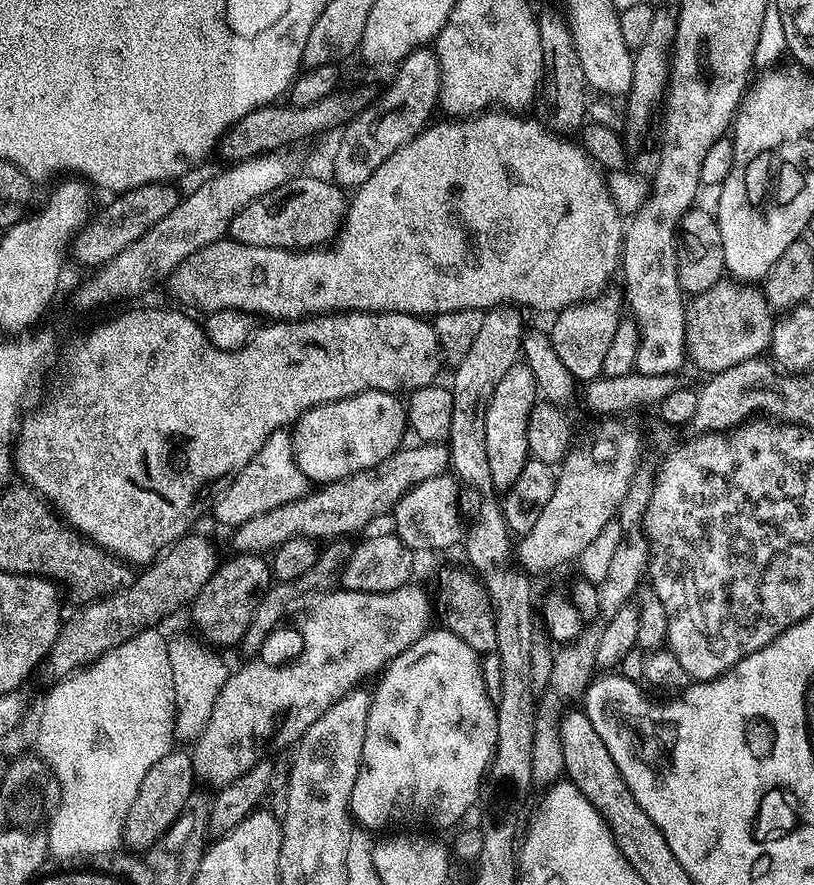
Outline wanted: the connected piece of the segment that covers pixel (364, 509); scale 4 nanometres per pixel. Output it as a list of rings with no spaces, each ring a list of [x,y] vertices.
[[[416,442],[413,445],[413,448],[401,446],[397,452],[390,454],[390,458],[378,462],[378,466],[370,466],[345,480],[333,480],[309,491],[307,496],[288,502],[286,506],[266,510],[266,514],[258,514],[242,522],[231,533],[232,544],[236,547],[233,549],[237,553],[268,554],[291,536],[311,536],[318,542],[325,542],[343,532],[362,531],[367,524],[375,522],[376,516],[384,516],[387,512],[389,515],[411,488],[449,471],[447,443]]]

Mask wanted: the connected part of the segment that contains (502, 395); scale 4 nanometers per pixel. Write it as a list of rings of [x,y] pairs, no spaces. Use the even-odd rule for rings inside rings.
[[[517,362],[502,374],[502,382],[494,390],[486,406],[486,458],[490,461],[490,478],[497,493],[503,494],[522,474],[522,466],[529,460],[526,442],[526,422],[530,422],[530,410],[538,403],[534,374],[528,365]]]

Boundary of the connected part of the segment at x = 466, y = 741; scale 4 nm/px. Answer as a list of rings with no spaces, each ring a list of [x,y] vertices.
[[[443,626],[433,627],[414,646],[410,646],[398,658],[388,663],[379,677],[380,685],[370,696],[368,717],[366,718],[366,742],[362,742],[362,762],[358,770],[358,778],[354,782],[354,794],[352,795],[352,815],[355,823],[369,824],[372,828],[384,828],[387,824],[400,824],[405,820],[405,825],[412,826],[415,820],[421,820],[424,824],[437,824],[444,828],[447,824],[459,825],[472,808],[476,795],[481,795],[482,785],[486,780],[486,773],[492,763],[492,755],[496,752],[496,739],[498,738],[498,722],[496,721],[495,703],[488,697],[486,682],[482,676],[482,656],[475,652],[458,634],[454,634],[449,628]]]

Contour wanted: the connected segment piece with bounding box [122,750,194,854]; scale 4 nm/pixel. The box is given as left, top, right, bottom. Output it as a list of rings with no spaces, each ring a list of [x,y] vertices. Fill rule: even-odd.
[[[173,750],[167,752],[150,770],[146,770],[146,778],[142,778],[142,786],[138,786],[138,798],[134,798],[134,806],[124,819],[124,835],[122,844],[125,849],[140,854],[147,850],[169,826],[173,824],[188,806],[188,799],[194,795],[194,773],[192,757],[187,751]]]

